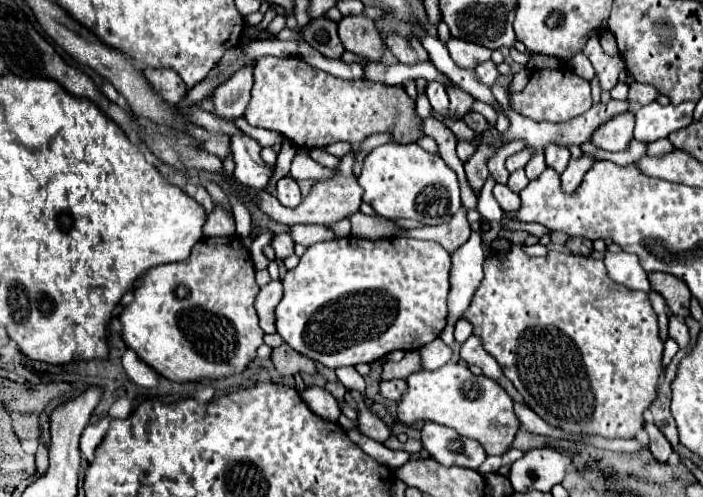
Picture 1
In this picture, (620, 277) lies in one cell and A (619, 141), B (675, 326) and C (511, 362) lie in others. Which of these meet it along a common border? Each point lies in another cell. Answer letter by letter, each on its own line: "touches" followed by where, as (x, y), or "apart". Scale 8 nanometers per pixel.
A: apart
B: apart
C: touches (619, 283)

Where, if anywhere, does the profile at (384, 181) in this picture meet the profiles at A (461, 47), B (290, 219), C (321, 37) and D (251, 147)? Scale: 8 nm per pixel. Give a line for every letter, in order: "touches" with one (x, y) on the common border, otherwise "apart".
A: apart
B: touches (360, 187)
C: apart
D: apart

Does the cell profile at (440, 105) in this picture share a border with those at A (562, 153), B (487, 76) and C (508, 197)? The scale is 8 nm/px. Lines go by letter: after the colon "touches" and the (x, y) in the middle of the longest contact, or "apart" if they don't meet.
A: apart
B: apart
C: apart

